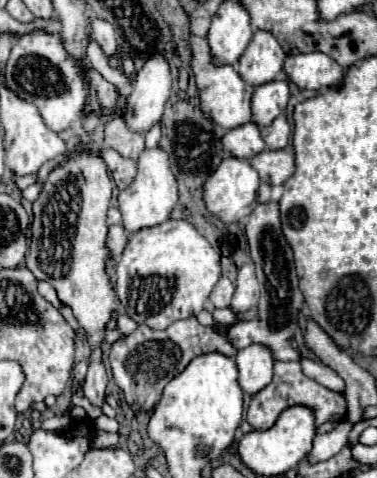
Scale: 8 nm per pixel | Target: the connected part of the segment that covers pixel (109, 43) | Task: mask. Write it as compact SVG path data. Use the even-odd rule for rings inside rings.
M93 17L93 19L91 19L91 33L93 33L93 39L101 45L101 49L103 49L107 55L113 55L113 53L117 51L115 29L111 27L111 23L107 23L105 19Z

